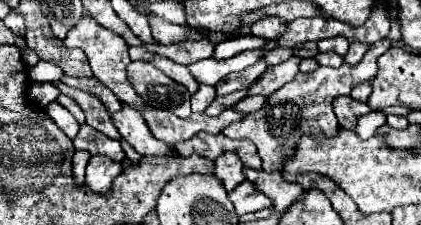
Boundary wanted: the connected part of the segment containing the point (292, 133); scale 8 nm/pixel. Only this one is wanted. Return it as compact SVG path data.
M382 38L380 42L370 46L370 50L364 54L364 58L356 66L350 66L350 64L342 64L340 68L320 66L312 74L296 74L296 78L288 82L288 86L282 86L280 90L272 92L266 104L258 112L246 114L246 118L242 118L240 122L226 126L222 134L228 138L252 140L262 158L262 168L268 172L280 170L282 158L294 152L294 146L298 144L298 138L302 134L312 132L318 138L324 138L324 136L334 136L338 132L338 120L332 110L332 100L342 94L350 94L350 90L356 84L372 80L376 76L378 56L382 56L390 46L392 46L392 40Z

